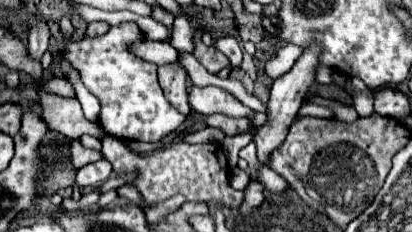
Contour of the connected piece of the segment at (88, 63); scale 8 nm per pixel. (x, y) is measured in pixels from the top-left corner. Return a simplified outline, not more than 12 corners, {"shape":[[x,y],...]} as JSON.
{"shape":[[111,27],[63,55],[99,99],[99,123],[159,143],[185,121],[157,65],[127,51],[141,31]]}

